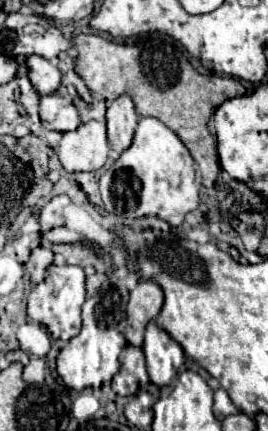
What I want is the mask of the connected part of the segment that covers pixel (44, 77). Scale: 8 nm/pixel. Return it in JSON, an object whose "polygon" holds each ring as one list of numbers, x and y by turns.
{"polygon":[[31,55,27,57,27,71,29,71,29,81,37,89,39,95,49,95,57,91,61,85,61,73,57,65,45,57]]}

